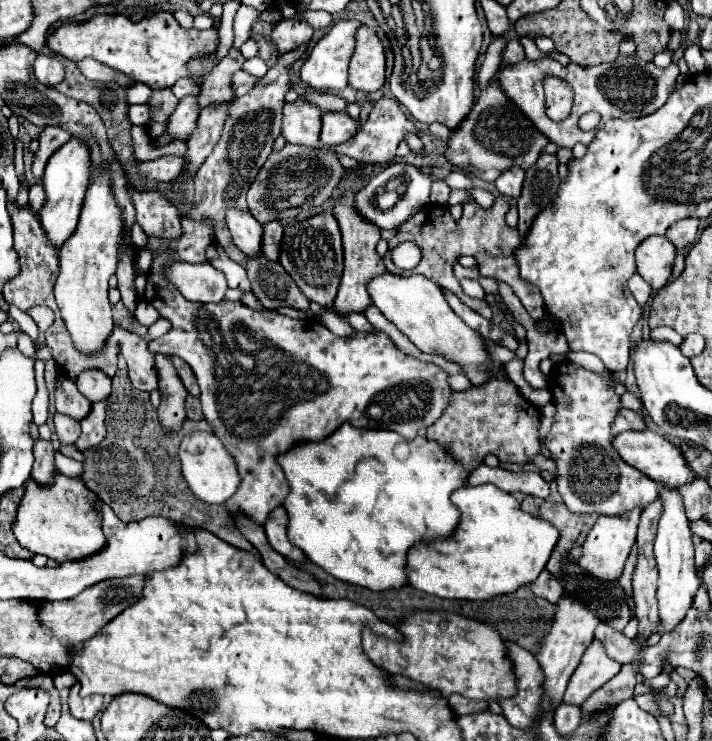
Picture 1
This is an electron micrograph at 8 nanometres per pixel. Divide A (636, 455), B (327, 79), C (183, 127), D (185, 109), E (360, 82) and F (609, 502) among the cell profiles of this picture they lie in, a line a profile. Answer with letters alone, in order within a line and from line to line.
A
B
C D
E
F

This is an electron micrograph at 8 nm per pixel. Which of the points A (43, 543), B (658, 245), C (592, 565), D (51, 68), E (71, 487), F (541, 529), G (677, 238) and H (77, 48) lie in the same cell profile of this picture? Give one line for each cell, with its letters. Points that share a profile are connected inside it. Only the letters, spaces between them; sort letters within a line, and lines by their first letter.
A E
B
C
D
F
G
H

